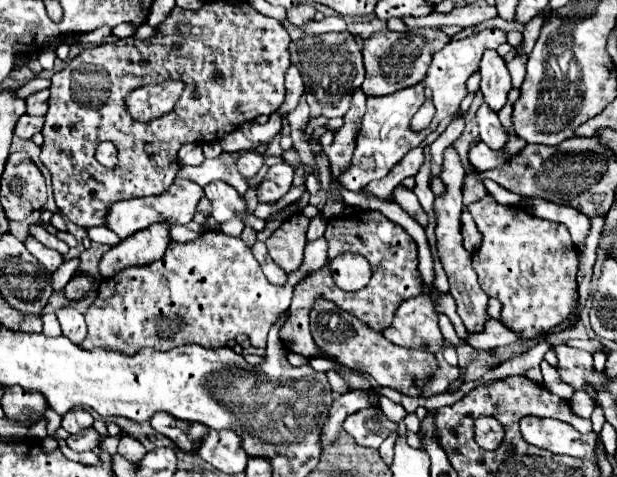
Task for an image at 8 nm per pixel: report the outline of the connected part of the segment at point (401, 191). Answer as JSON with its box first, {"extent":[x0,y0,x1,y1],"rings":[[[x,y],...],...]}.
{"extent":[393,186,427,228],"rings":[[[399,186],[399,188],[395,188],[395,192],[393,192],[393,200],[411,216],[411,212],[415,212],[415,216],[419,216],[419,224],[425,228],[427,226],[427,214],[425,214],[425,210],[421,208],[421,204],[419,204],[419,200],[417,200],[417,196],[413,194],[413,190],[409,190],[409,188],[405,188],[405,186]]]}

